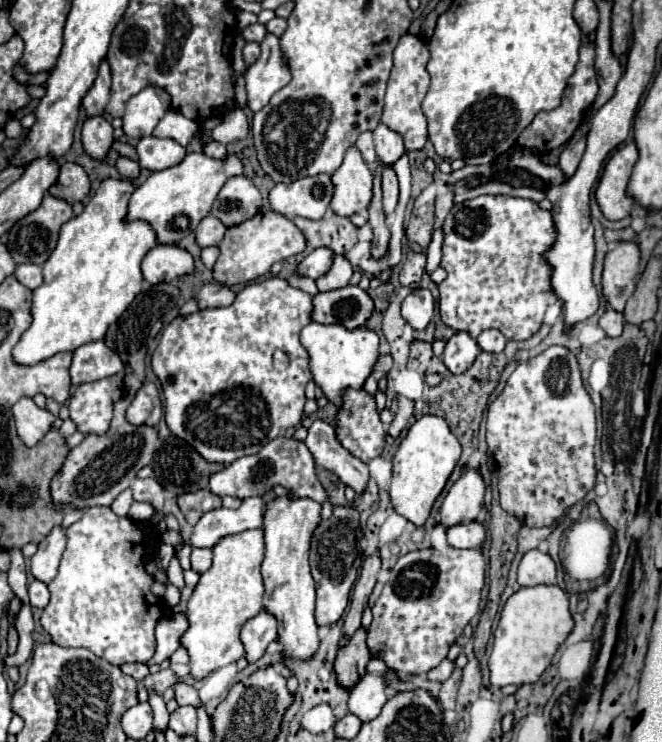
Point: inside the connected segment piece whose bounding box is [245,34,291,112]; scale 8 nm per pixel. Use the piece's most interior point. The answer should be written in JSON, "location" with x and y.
{"location":[270,73]}

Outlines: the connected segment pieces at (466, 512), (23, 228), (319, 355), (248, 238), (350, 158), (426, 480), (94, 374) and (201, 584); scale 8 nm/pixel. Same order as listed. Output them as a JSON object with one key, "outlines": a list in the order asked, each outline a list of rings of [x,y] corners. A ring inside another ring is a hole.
{"outlines":[[[[465,470],[463,476],[449,488],[441,506],[441,524],[447,528],[477,518],[485,496],[485,482],[479,470]]],[[[47,194],[41,202],[41,206],[27,214],[25,218],[21,218],[11,230],[9,230],[9,242],[7,242],[7,248],[9,248],[9,254],[13,256],[13,260],[17,264],[23,264],[23,262],[31,262],[31,264],[43,264],[51,252],[55,250],[55,244],[57,244],[57,234],[59,234],[59,228],[69,222],[73,218],[73,210],[71,210],[71,204],[59,200],[59,198],[53,198],[51,194]]],[[[311,322],[301,330],[301,344],[307,348],[311,356],[311,372],[313,380],[321,386],[323,394],[333,402],[339,404],[343,388],[363,388],[371,368],[379,356],[379,338],[367,326],[359,328],[345,328],[343,324],[319,324]]],[[[263,210],[255,214],[255,218],[249,218],[247,222],[239,226],[231,226],[227,230],[223,242],[219,242],[221,254],[213,266],[213,276],[217,282],[227,286],[251,282],[267,274],[275,262],[287,260],[289,256],[303,252],[305,246],[307,246],[307,238],[295,226],[293,220],[289,220],[283,214],[275,214],[273,210]]],[[[355,146],[347,148],[343,164],[331,174],[331,182],[333,198],[329,206],[335,214],[351,216],[369,206],[373,174]]],[[[423,416],[419,418],[401,440],[395,456],[393,456],[393,480],[391,480],[391,504],[409,522],[415,526],[423,526],[429,518],[433,502],[445,488],[447,478],[451,476],[457,460],[461,456],[461,444],[451,434],[447,422],[439,416]]],[[[87,342],[73,352],[71,364],[71,382],[73,386],[95,382],[123,370],[121,358],[105,346],[105,342]]],[[[263,528],[229,534],[215,544],[213,566],[201,574],[193,590],[187,606],[189,630],[181,638],[181,644],[189,652],[189,666],[195,680],[201,680],[209,672],[237,662],[245,654],[239,632],[243,622],[253,618],[263,608],[263,578],[259,574],[263,552]]]]}

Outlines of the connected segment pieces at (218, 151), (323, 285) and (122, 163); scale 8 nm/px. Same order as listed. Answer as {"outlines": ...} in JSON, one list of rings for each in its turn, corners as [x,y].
{"outlines":[[[[215,140],[205,142],[205,144],[203,144],[203,152],[205,152],[207,156],[213,156],[213,158],[223,158],[223,154],[227,154],[225,146],[219,144],[219,142],[215,142]]],[[[335,254],[331,270],[327,274],[323,274],[321,278],[317,278],[315,282],[317,282],[319,292],[329,292],[329,290],[337,290],[337,288],[347,286],[351,280],[351,274],[353,274],[351,262],[345,256]]],[[[119,156],[117,162],[115,162],[115,166],[117,166],[117,170],[119,170],[119,174],[123,178],[129,178],[131,180],[131,178],[137,178],[139,176],[139,164],[135,160],[131,160],[131,158]]]]}

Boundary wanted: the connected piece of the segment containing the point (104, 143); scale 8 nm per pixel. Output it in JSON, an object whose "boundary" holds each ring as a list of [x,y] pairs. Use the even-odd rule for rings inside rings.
{"boundary":[[[89,116],[83,124],[83,148],[89,156],[101,160],[113,142],[113,126],[105,116]]]}

